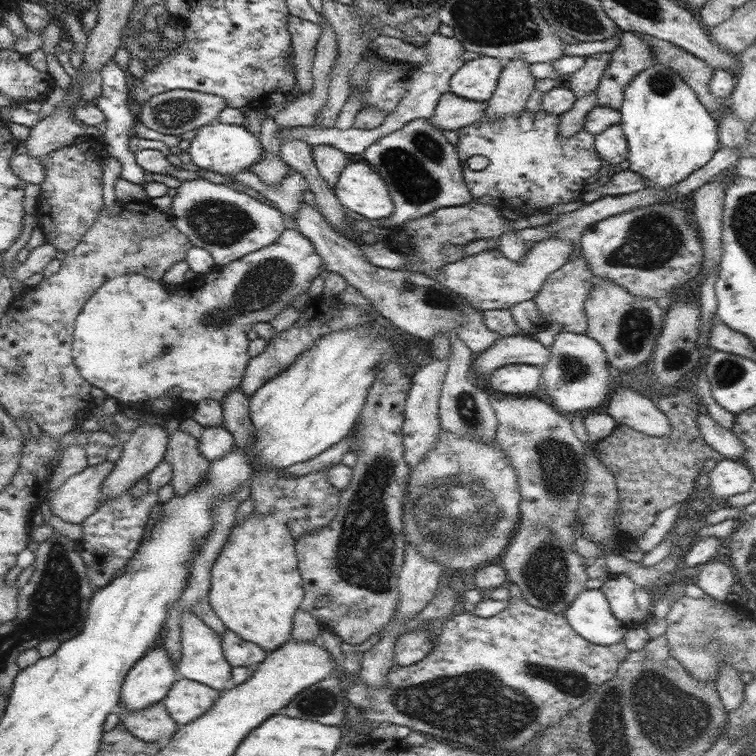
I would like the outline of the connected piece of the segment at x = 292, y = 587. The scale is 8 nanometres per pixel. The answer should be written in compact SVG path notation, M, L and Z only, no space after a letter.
M252 512L248 519L232 525L228 539L212 564L211 588L207 596L211 608L226 629L234 631L242 640L252 642L266 652L273 652L290 640L293 617L299 610L305 591L297 565L294 537L280 512L262 515Z

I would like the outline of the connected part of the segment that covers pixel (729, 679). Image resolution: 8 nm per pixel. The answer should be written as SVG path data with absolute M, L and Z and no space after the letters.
M728 662L722 664L718 671L720 674L716 682L717 691L726 708L726 713L736 713L736 710L742 708L742 702L744 702L745 684L740 678L741 673Z

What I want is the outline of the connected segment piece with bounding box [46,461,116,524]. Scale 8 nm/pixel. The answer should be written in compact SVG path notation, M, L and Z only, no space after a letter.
M116 462L88 466L66 479L62 486L47 489L46 502L52 508L52 514L72 524L84 522L102 504L100 487L112 467L116 468Z

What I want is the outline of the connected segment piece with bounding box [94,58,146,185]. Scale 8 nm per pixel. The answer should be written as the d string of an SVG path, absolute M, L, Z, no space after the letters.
M111 59L111 62L108 62L104 68L100 70L100 78L101 78L101 94L98 99L94 101L94 105L97 108L102 110L102 113L105 115L105 123L106 123L106 132L103 133L103 138L105 142L105 150L108 152L109 157L115 157L122 163L122 172L121 178L128 180L130 183L134 183L137 185L144 184L146 180L145 171L138 166L136 163L134 152L130 151L128 147L129 140L131 139L131 134L134 133L134 128L136 127L138 120L132 116L132 112L130 112L130 106L128 104L131 102L132 92L131 92L131 78L128 75L127 70L122 69L114 60Z

